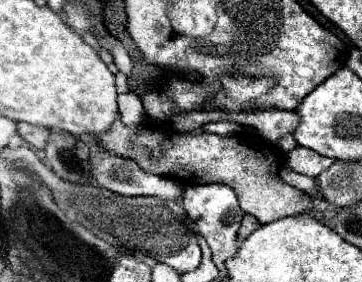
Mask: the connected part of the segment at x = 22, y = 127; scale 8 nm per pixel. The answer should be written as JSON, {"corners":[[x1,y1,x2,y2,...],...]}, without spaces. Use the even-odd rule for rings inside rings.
{"corners":[[17,122,17,132,23,136,25,142,29,142,31,146,35,146,37,150,43,150,43,146,47,144,47,136,49,130,47,128,39,128,39,126,31,126,27,122]]}

